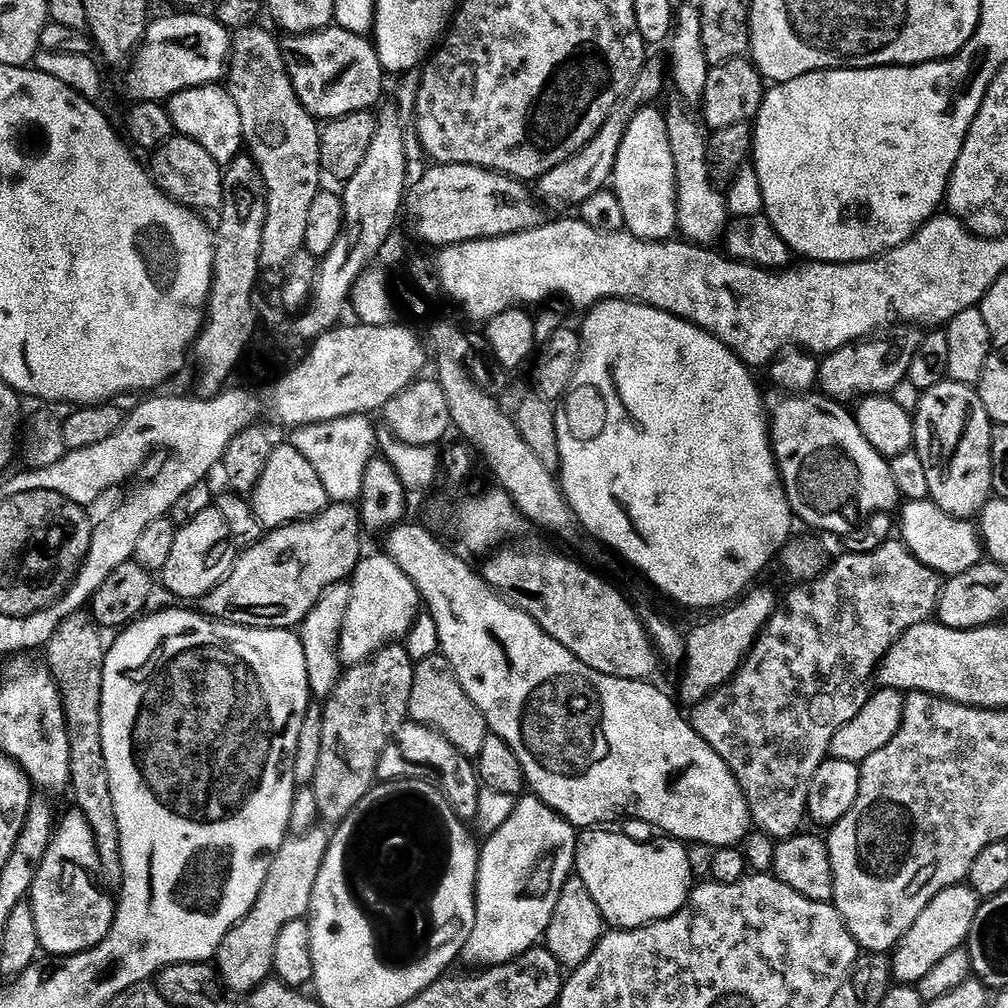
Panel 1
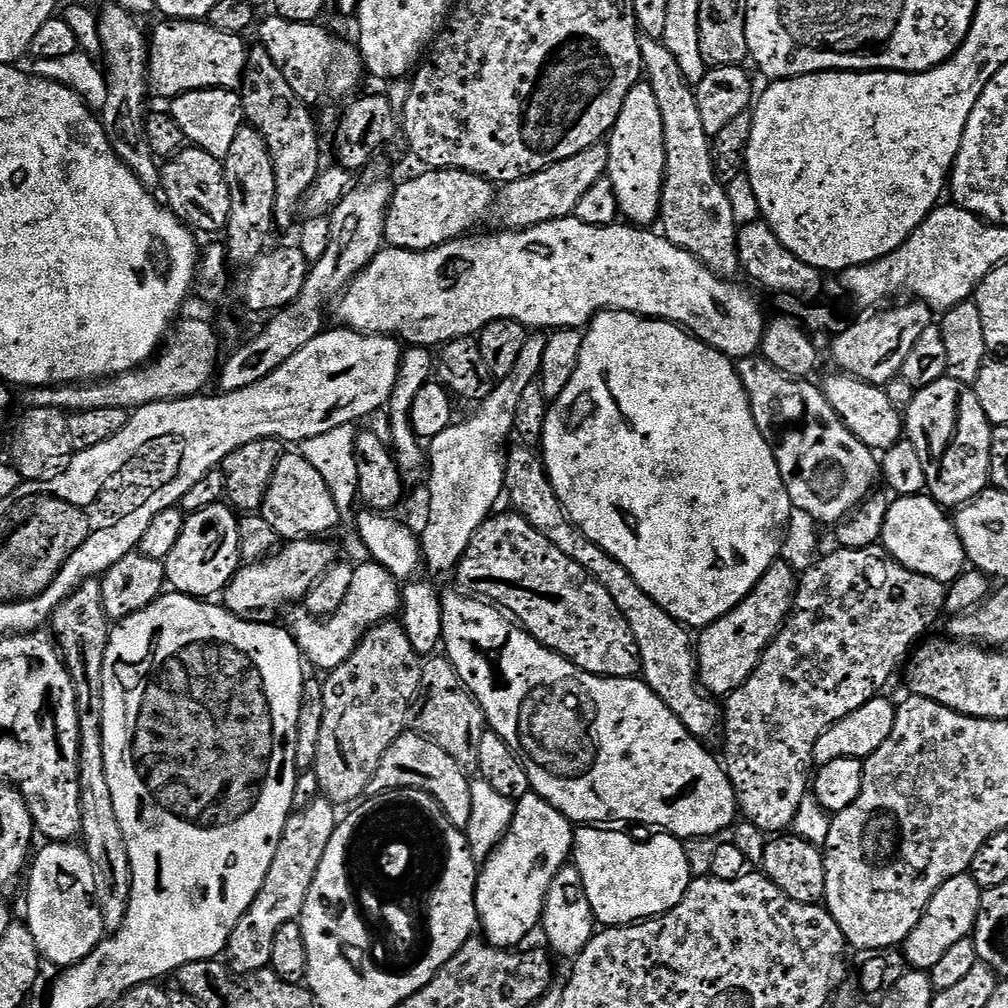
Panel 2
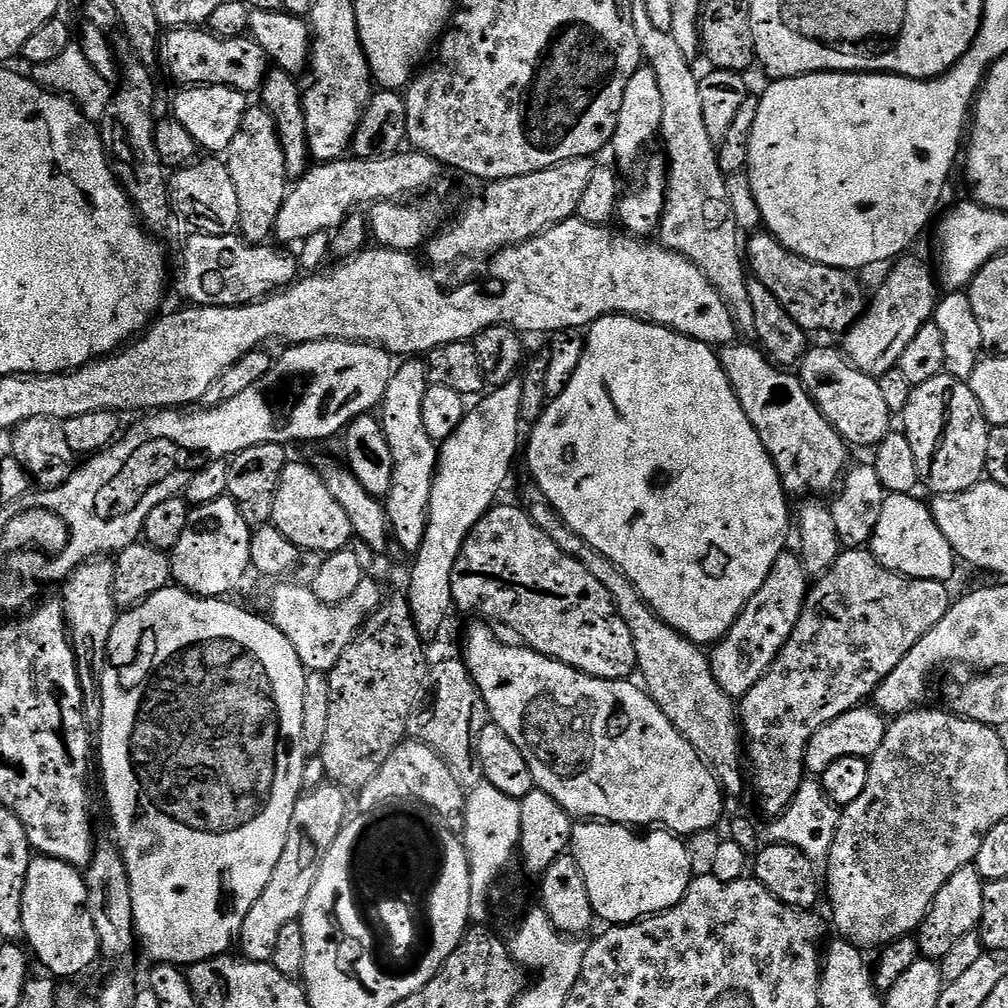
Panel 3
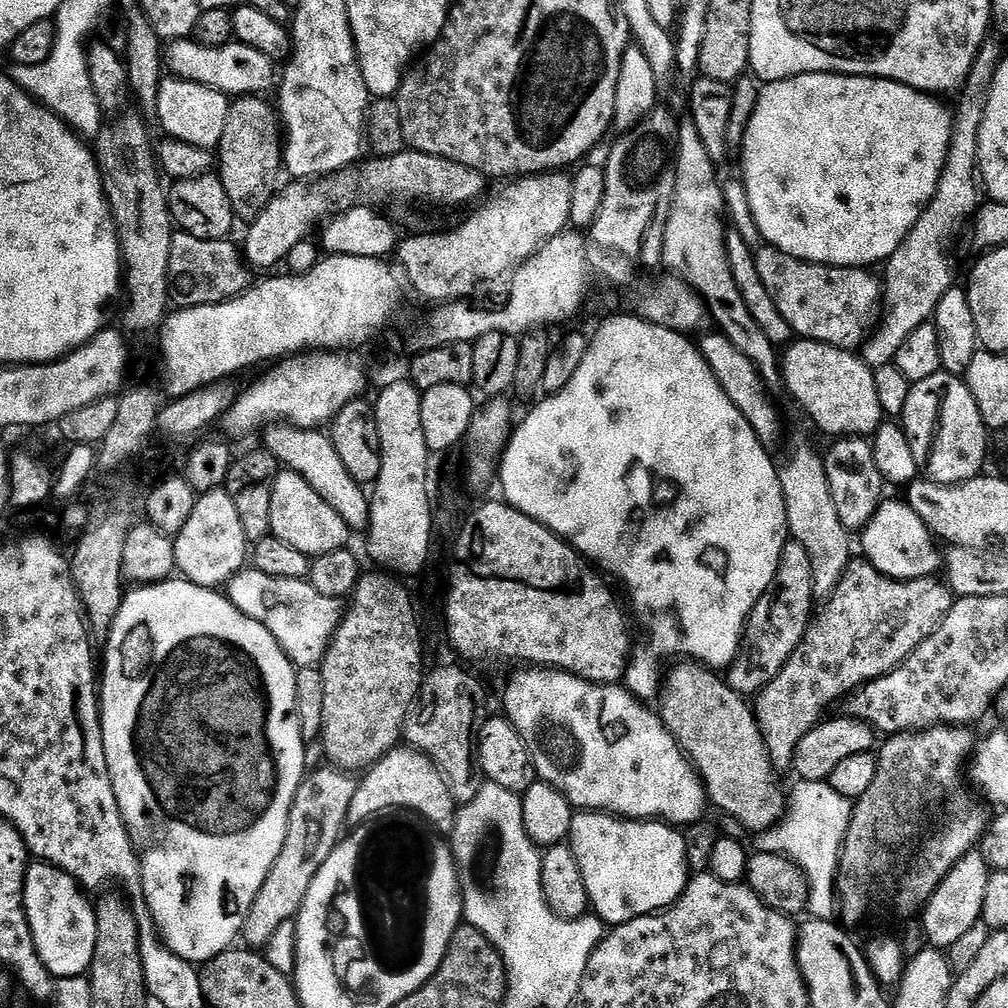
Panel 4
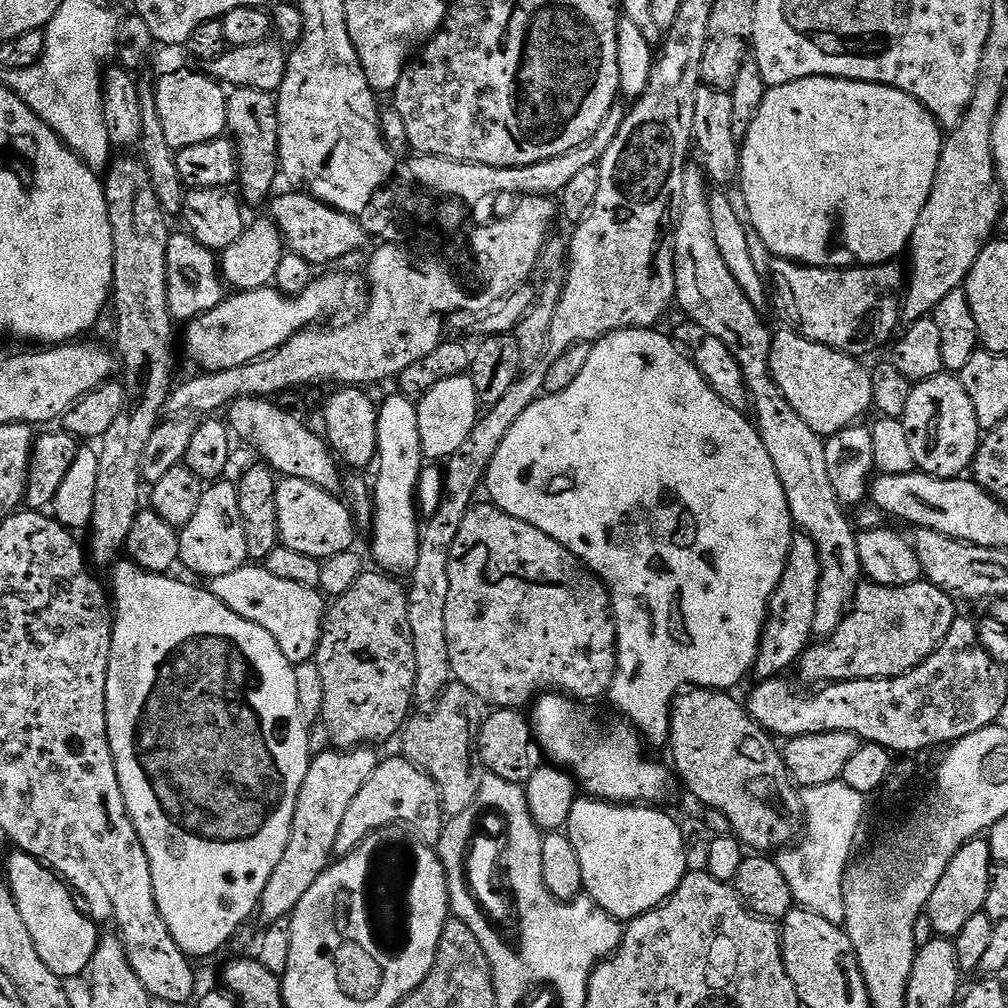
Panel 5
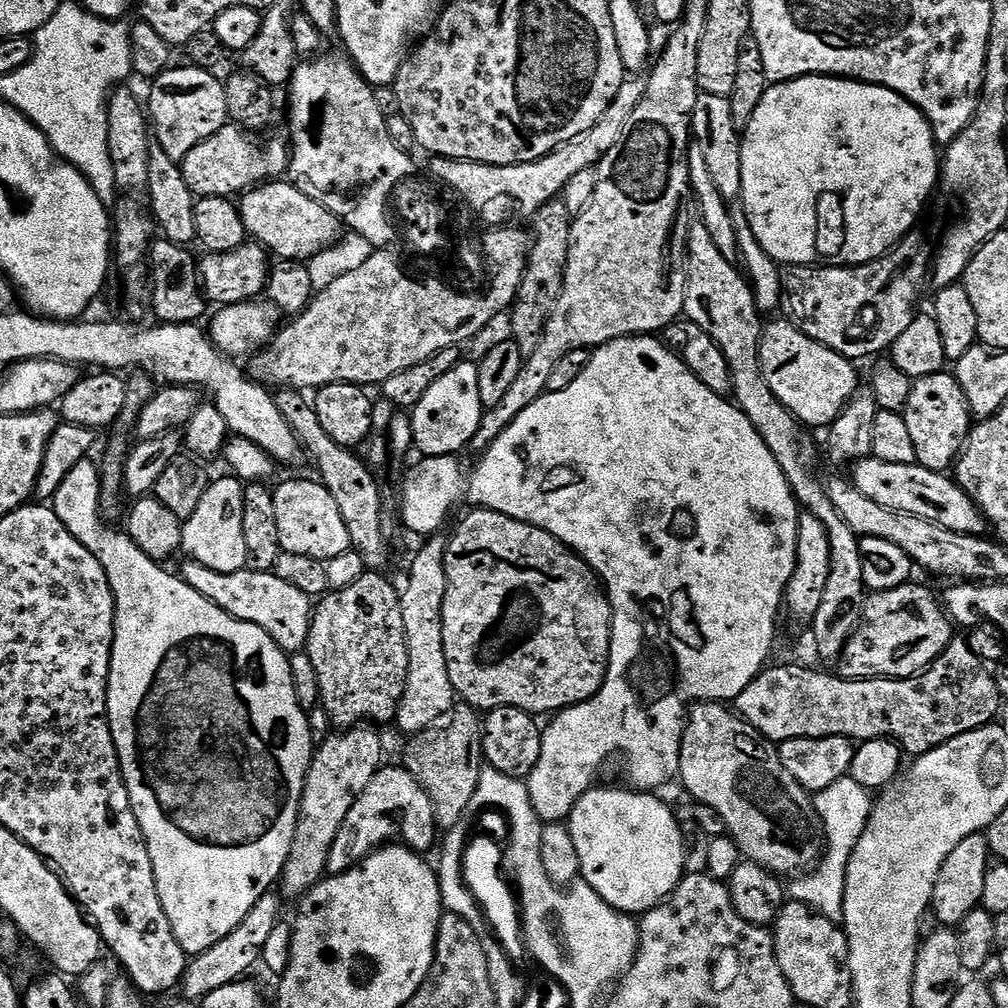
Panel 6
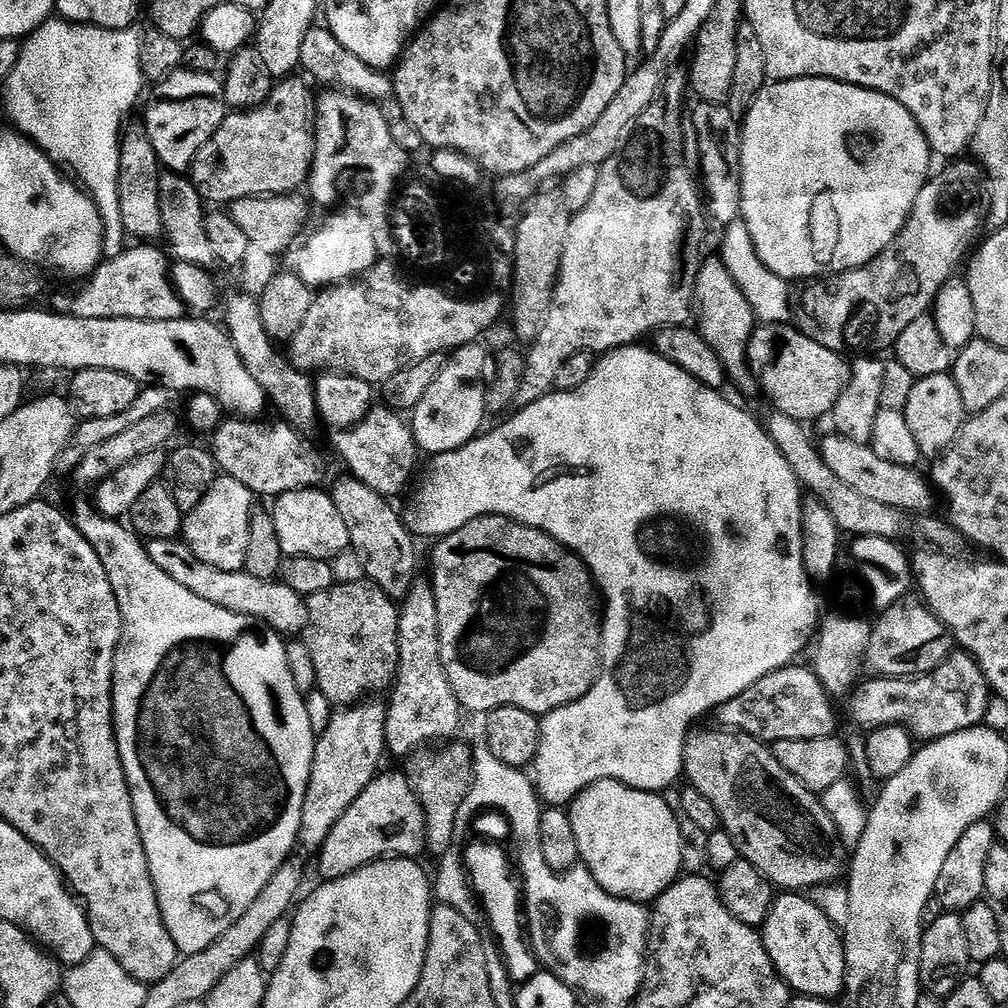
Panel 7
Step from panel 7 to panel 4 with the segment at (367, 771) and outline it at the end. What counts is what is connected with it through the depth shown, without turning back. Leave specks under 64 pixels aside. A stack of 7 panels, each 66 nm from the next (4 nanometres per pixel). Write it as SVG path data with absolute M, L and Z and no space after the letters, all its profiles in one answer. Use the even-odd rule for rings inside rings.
M321 766L305 775L304 781L298 786L298 794L294 794L294 806L290 806L290 822L286 826L286 842L282 842L282 854L274 858L274 866L270 874L266 874L266 882L262 882L262 890L258 890L244 919L242 940L249 949L262 950L270 942L278 926L282 926L282 922L295 920L300 915L300 907L310 890L310 882L314 882L314 874L322 870L326 858L334 855L336 845L345 835L350 802L354 802L357 783L357 777L353 773L344 772L335 766Z

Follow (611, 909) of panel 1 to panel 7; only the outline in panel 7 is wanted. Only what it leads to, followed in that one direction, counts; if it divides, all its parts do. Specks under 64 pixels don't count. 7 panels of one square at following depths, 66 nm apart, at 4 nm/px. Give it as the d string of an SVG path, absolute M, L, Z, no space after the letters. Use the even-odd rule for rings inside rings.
M599 780L597 784L591 784L589 788L586 790L582 790L579 794L577 794L576 799L572 801L570 807L567 809L568 817L570 818L570 826L574 826L574 835L578 837L578 850L580 851L580 858L583 864L583 867L587 868L588 873L590 873L595 880L598 882L598 886L602 886L602 890L606 890L612 896L619 896L622 900L634 900L637 902L652 902L655 901L656 897L662 895L666 889L670 887L671 884L676 883L678 877L682 872L682 830L680 829L680 820L678 819L677 813L674 811L672 813L672 808L670 805L664 801L665 797L663 795L654 793L654 792L643 792L642 790L638 790L637 788L631 788L630 786L626 786L625 784L619 784L617 780Z

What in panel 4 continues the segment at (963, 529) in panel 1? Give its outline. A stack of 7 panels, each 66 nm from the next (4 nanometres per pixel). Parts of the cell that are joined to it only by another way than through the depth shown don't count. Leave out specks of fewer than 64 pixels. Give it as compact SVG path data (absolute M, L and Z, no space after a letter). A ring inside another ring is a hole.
M892 498L885 499L858 540L859 547L860 544L864 547L863 559L895 580L926 580L935 577L942 568L942 552L936 549L935 543L937 541L926 522L914 514L911 506L903 499Z

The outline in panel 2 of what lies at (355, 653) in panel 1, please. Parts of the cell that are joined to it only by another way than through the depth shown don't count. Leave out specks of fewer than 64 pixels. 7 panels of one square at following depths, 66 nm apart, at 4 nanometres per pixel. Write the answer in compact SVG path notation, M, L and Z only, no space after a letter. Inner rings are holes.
M375 562L368 564L356 564L352 569L354 582L350 582L350 591L347 592L342 606L327 618L317 618L307 610L296 612L292 616L290 631L296 638L296 644L307 663L316 668L321 668L324 674L332 672L360 644L362 637L376 624L382 624L385 620L391 620L401 611L401 581Z

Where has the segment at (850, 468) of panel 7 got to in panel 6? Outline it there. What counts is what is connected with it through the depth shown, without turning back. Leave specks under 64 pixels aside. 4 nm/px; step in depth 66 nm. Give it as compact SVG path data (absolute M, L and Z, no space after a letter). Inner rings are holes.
M875 458L856 461L851 472L851 483L856 485L858 491L890 510L902 510L902 514L918 514L918 518L926 518L946 530L967 536L978 536L985 531L986 521L980 514L980 508L951 475L926 470L917 463L882 462Z

